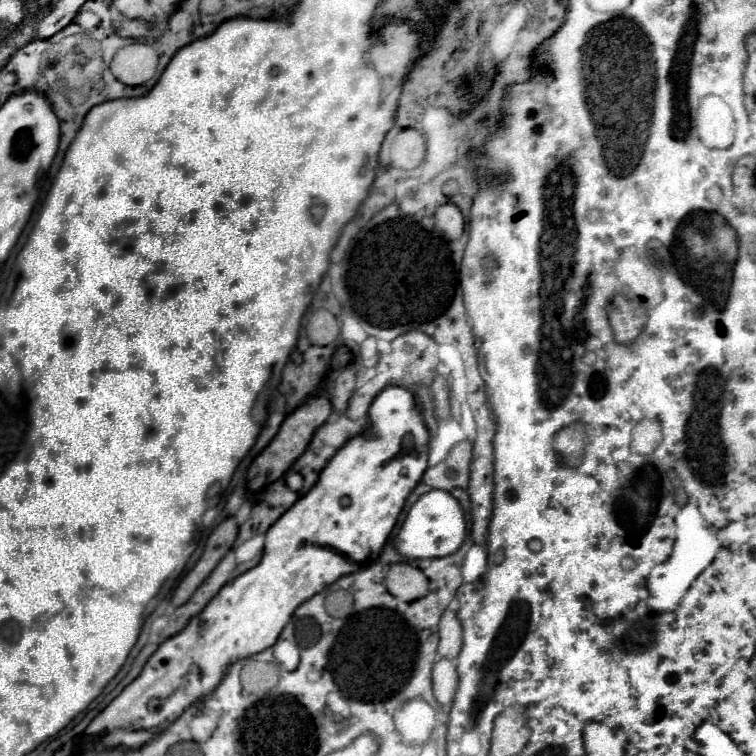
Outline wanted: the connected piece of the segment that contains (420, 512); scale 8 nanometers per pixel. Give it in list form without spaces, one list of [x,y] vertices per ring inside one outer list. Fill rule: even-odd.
[[[430,491],[422,495],[406,515],[404,525],[394,537],[394,547],[408,559],[446,557],[458,551],[466,537],[466,521],[460,503],[448,491]]]

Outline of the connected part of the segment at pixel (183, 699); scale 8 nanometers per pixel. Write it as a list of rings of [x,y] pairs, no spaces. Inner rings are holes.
[[[386,387],[374,399],[368,413],[372,421],[370,433],[350,439],[322,469],[320,479],[312,487],[312,491],[298,499],[268,529],[262,561],[224,585],[218,595],[196,617],[192,617],[178,635],[166,639],[146,661],[142,673],[128,687],[124,687],[124,691],[104,711],[100,711],[92,719],[92,723],[84,731],[86,735],[104,737],[104,749],[140,749],[142,745],[152,741],[156,733],[162,733],[168,723],[178,719],[192,703],[206,699],[218,687],[228,665],[272,647],[294,615],[294,609],[298,609],[302,601],[308,601],[310,597],[314,597],[314,593],[322,593],[322,589],[338,581],[338,577],[344,577],[346,573],[356,573],[356,569],[368,565],[368,559],[374,561],[374,557],[380,555],[392,527],[398,521],[406,497],[426,471],[430,437],[426,425],[422,423],[414,397],[402,387]]]

